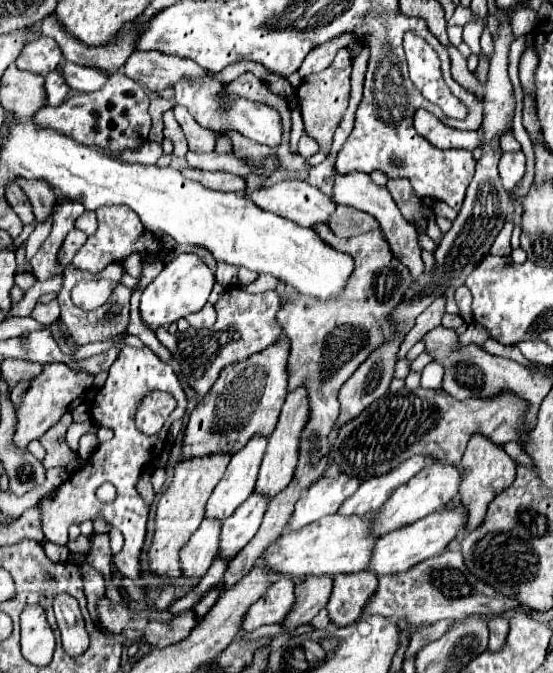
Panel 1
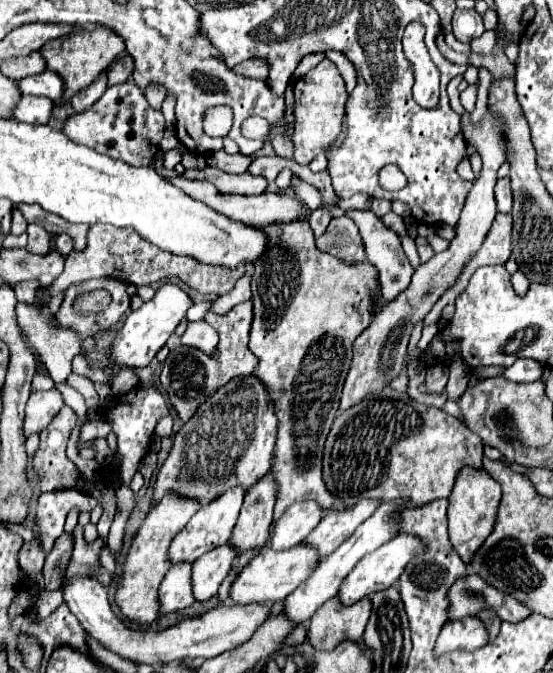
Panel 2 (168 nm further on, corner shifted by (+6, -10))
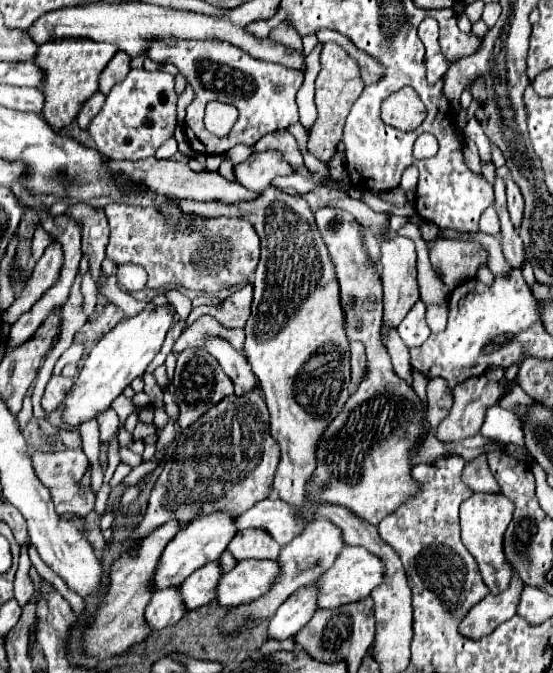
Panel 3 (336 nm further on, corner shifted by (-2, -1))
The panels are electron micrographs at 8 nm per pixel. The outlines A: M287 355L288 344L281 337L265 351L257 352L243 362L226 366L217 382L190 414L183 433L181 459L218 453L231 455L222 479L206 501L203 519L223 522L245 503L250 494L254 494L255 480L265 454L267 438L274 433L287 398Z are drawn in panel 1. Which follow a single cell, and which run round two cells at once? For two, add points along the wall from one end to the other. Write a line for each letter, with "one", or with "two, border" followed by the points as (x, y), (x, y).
A: two, border (266, 438), (256, 435), (231, 455)

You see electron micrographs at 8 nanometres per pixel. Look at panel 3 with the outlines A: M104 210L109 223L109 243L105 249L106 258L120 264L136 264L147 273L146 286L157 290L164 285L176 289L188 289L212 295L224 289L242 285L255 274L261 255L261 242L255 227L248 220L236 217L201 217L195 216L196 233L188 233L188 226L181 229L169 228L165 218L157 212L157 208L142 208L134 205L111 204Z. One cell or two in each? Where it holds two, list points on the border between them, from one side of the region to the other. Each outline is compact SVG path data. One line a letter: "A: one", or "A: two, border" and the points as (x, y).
A: one

